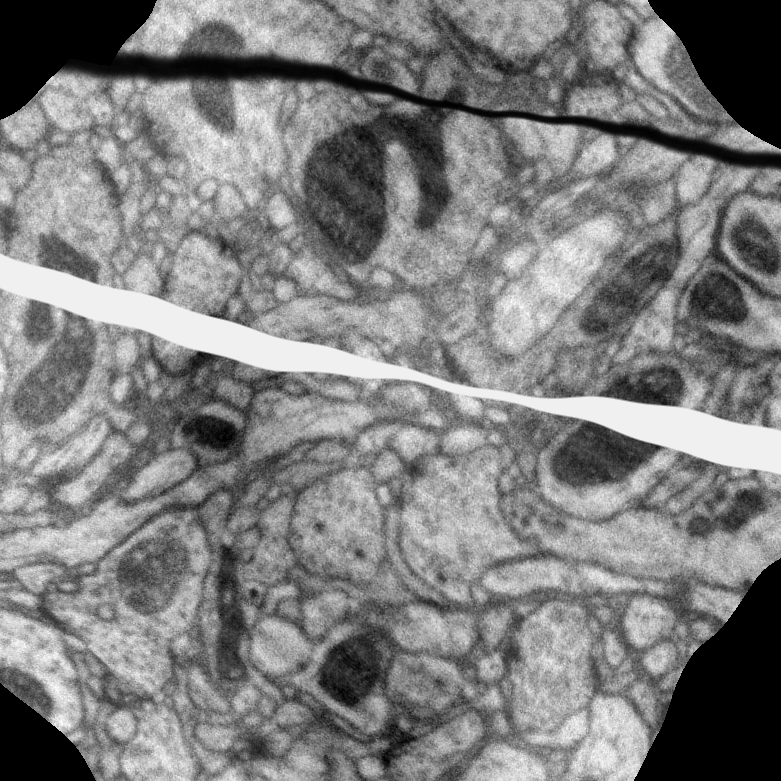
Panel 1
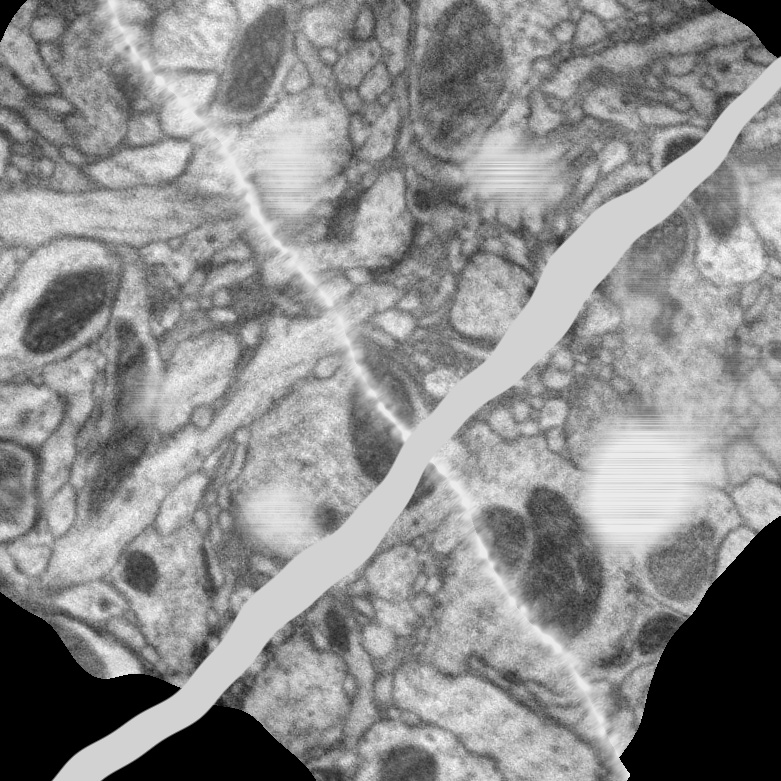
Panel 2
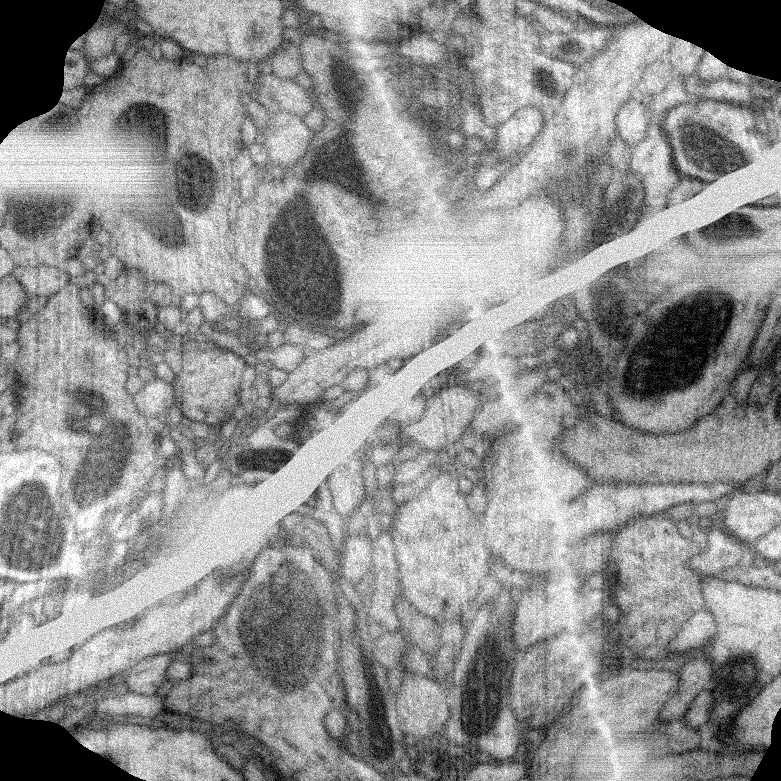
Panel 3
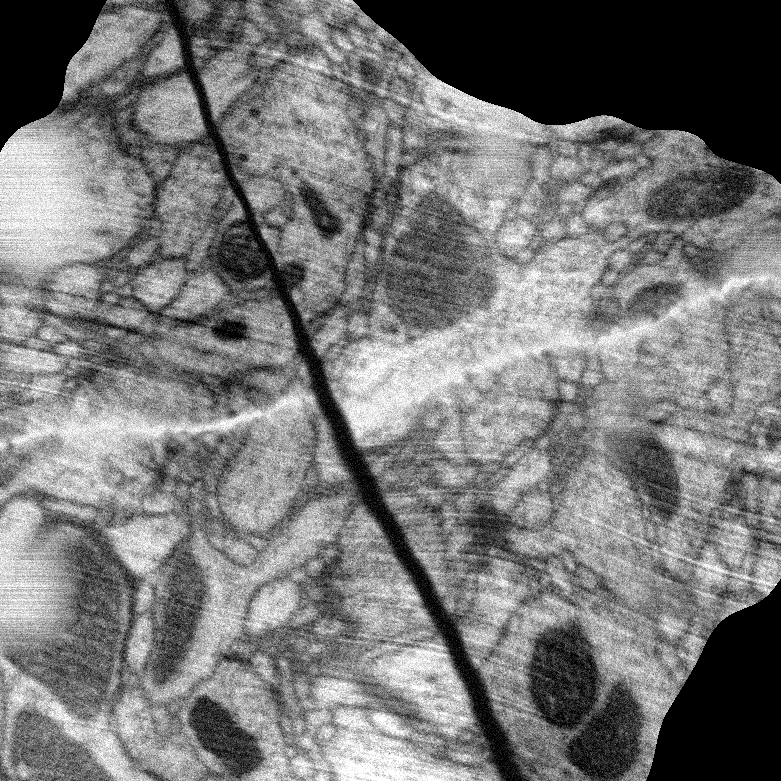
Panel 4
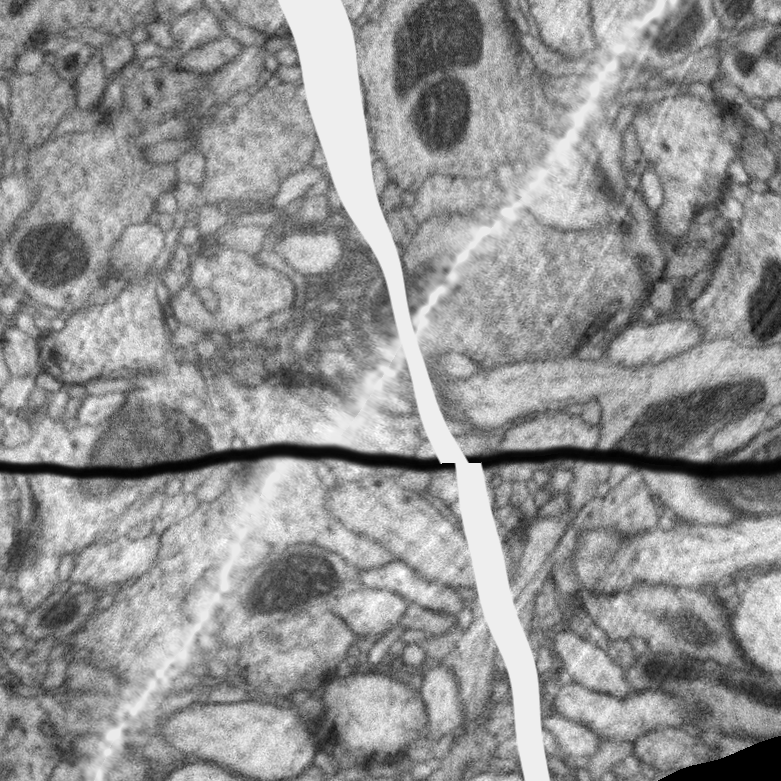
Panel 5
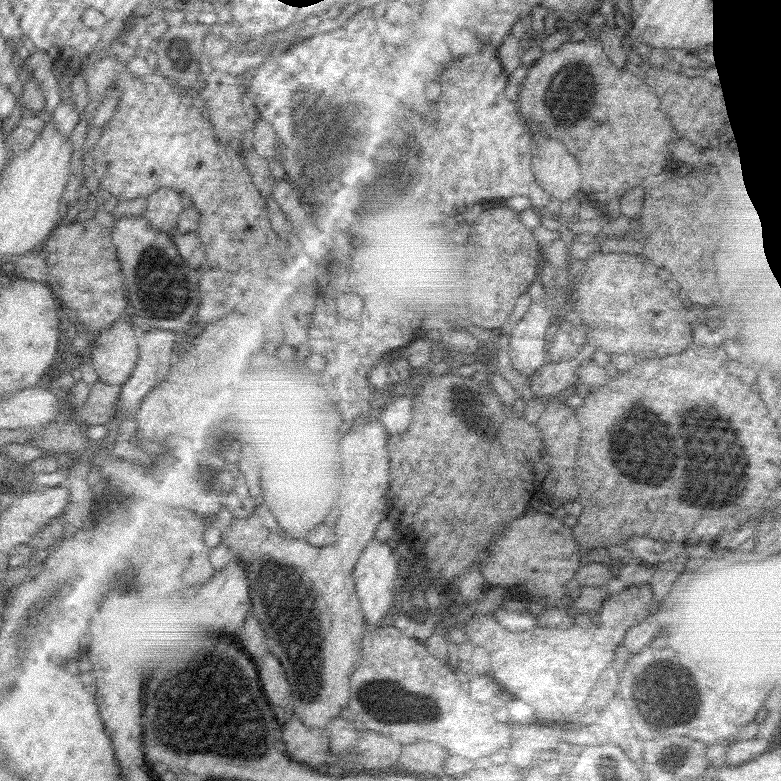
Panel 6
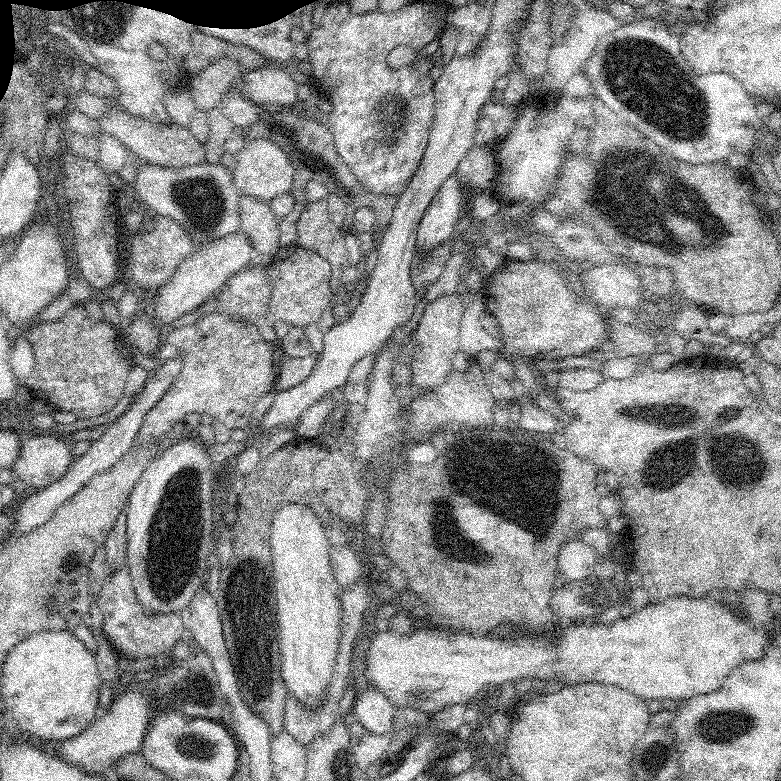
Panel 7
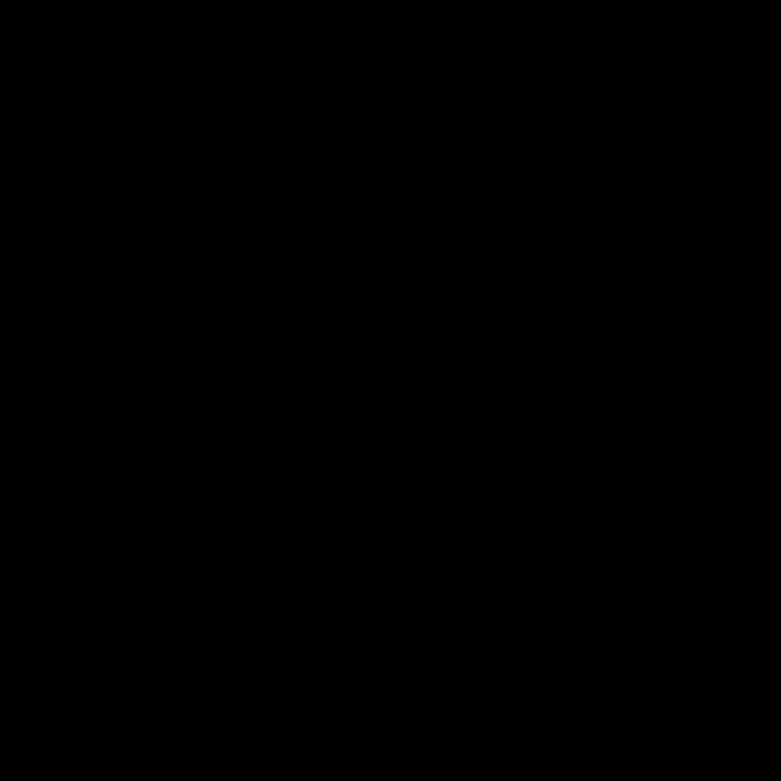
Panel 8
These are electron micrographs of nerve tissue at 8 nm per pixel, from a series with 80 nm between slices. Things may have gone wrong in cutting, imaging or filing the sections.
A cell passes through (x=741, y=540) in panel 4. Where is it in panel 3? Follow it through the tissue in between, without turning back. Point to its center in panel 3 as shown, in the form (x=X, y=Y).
(x=41, y=282)

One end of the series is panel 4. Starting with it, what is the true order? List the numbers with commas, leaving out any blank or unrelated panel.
4, 6, 5, 2, 3, 1, 7

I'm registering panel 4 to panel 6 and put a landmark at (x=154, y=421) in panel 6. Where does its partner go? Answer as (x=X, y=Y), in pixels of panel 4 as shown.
(x=161, y=352)

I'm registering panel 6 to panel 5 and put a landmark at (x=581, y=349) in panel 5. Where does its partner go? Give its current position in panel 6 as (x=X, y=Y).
(x=389, y=530)

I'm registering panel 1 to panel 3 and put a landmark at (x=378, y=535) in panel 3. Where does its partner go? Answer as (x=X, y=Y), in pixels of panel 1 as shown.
(x=277, y=500)

